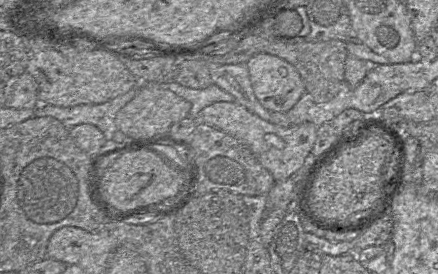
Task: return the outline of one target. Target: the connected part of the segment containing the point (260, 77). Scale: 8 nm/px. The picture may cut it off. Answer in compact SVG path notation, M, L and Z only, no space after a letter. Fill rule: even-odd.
M259 53L247 66L257 100L271 112L288 112L306 92L298 70L280 57Z

